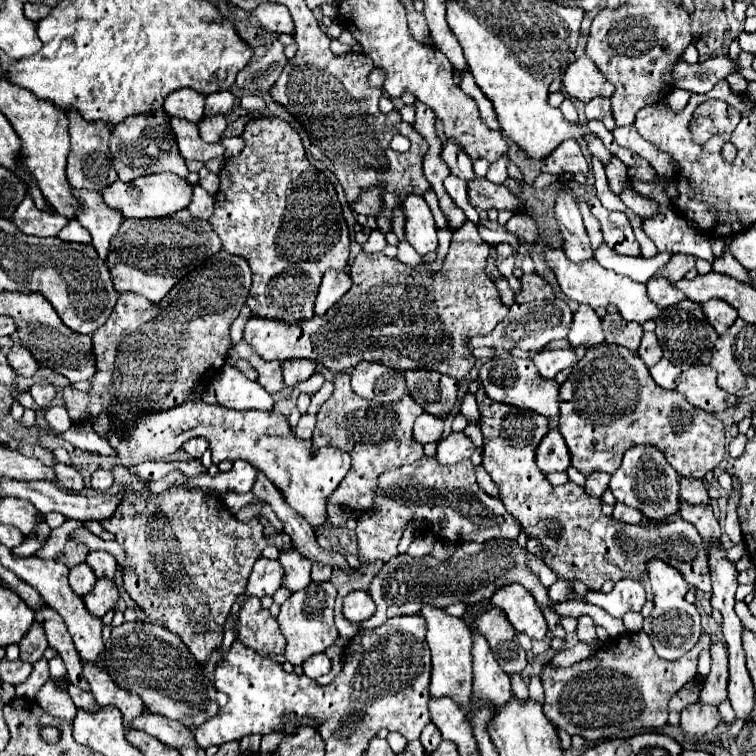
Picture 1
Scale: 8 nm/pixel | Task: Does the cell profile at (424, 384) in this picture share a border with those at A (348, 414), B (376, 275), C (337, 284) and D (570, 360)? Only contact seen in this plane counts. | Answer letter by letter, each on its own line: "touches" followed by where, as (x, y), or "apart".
A: touches (415, 401)
B: touches (433, 370)
C: apart
D: apart

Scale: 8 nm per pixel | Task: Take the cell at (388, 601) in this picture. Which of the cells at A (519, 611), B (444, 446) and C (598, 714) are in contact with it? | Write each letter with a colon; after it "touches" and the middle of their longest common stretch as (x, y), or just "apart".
A: touches (522, 586)
B: apart
C: touches (619, 636)

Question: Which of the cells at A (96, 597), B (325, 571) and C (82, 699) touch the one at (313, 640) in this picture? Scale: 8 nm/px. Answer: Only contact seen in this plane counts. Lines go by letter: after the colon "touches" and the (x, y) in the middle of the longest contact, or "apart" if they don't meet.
A: apart
B: touches (320, 581)
C: apart

